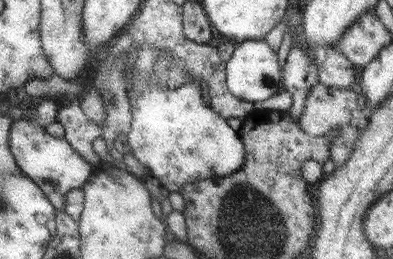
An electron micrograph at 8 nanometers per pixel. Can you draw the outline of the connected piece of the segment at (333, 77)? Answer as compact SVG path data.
M327 48L323 54L317 54L317 72L319 72L319 84L323 86L341 90L355 88L353 66L347 62L345 56L341 56L333 48Z

